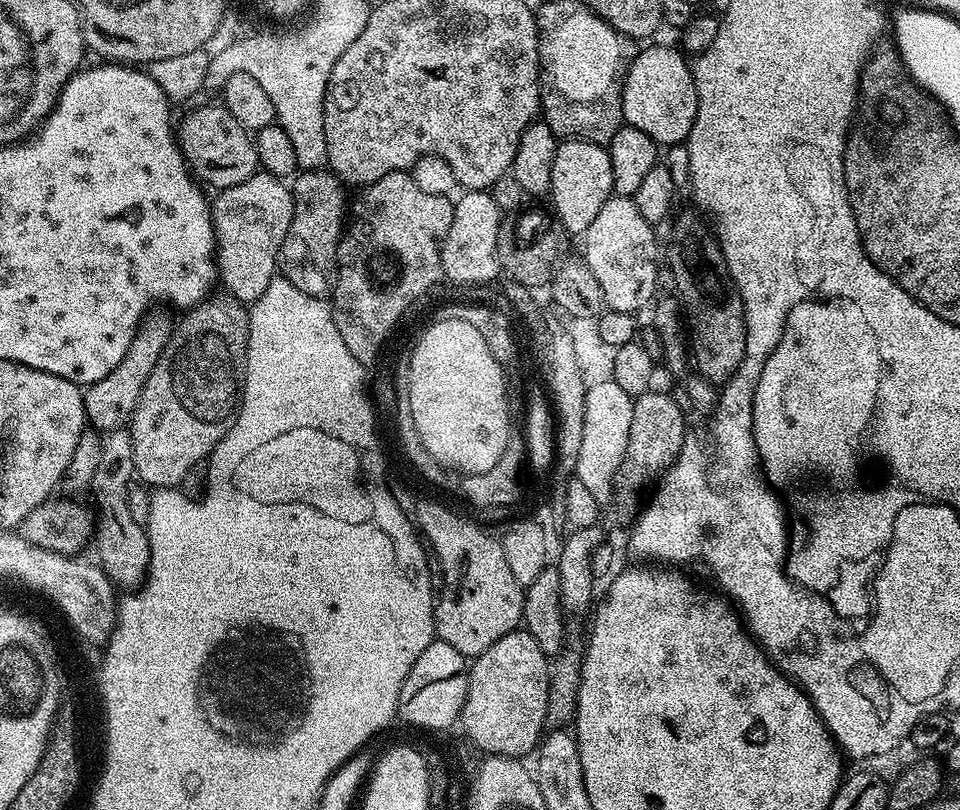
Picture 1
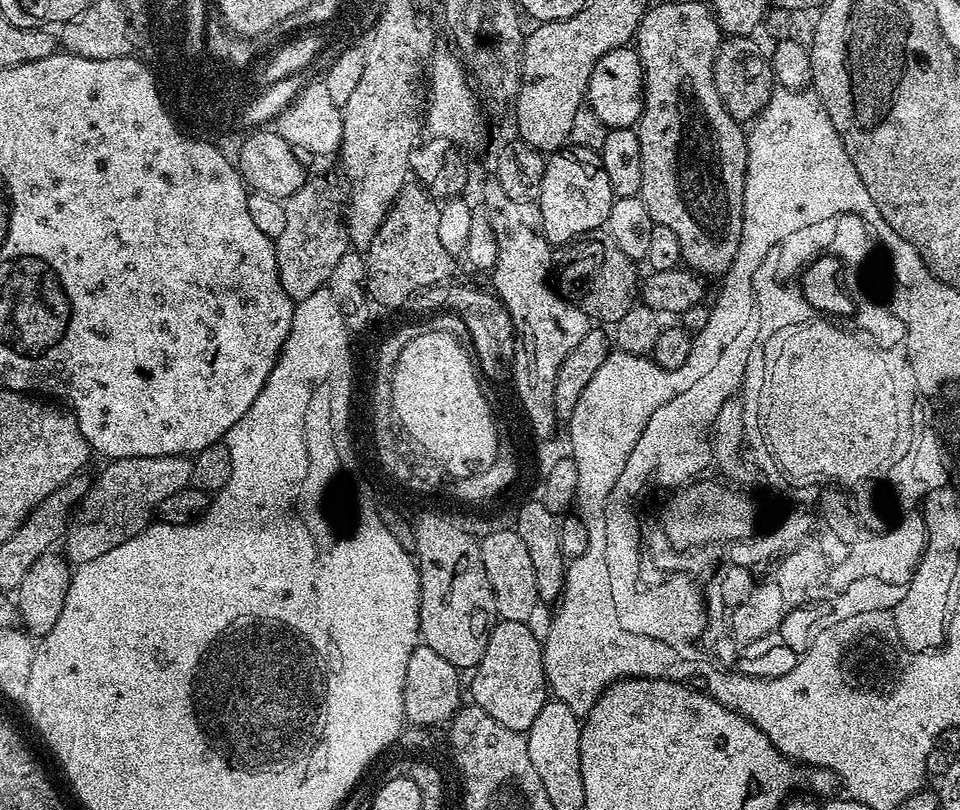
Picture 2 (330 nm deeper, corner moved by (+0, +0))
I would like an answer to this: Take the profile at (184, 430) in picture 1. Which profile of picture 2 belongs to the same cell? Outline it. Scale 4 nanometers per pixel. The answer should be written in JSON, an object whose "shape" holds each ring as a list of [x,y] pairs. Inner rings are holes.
{"shape":[[[135,456],[105,463],[105,468],[91,481],[84,499],[80,501],[74,519],[68,525],[68,531],[62,540],[62,552],[73,565],[85,564],[106,550],[114,550],[114,546],[122,546],[130,538],[134,538],[141,530],[153,523],[154,513],[160,503],[170,494],[189,487],[192,483],[192,460],[183,456]]]}

